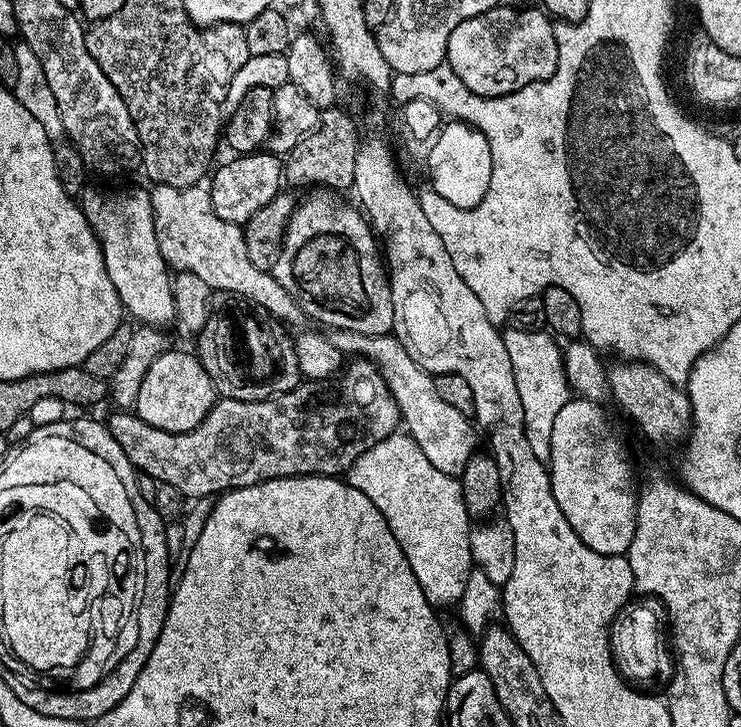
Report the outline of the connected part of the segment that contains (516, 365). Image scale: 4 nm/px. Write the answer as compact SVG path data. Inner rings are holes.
M505 327L502 335L506 354L510 354L514 382L518 382L518 398L522 398L526 438L530 438L530 447L534 454L546 458L550 454L550 434L554 434L554 418L558 418L558 410L562 410L562 406L566 406L570 399L564 353L561 345L556 345L557 337L547 330L531 332Z

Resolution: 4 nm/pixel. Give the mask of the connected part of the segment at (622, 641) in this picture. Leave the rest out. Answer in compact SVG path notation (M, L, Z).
M655 597L625 603L612 621L609 632L613 664L627 682L635 687L652 690L667 685L674 671L674 658L668 643L663 604Z

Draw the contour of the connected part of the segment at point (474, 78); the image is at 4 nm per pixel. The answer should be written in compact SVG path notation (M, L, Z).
M491 8L454 26L446 63L462 78L466 90L479 96L505 96L553 72L558 62L556 29L548 13L536 8Z

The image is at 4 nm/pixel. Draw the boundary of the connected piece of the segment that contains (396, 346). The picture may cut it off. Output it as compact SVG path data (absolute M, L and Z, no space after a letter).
M336 330L331 333L330 339L343 354L352 358L363 357L376 365L382 378L385 379L390 394L396 399L397 406L400 408L403 427L408 427L405 428L407 435L412 436L414 442L418 442L422 454L430 458L435 468L453 477L459 477L466 464L470 462L470 458L477 455L478 428L465 413L454 410L450 402L442 402L432 373L422 370L422 366L418 366L414 358L406 354L402 342L398 342L398 338L391 334L367 336L357 332Z

